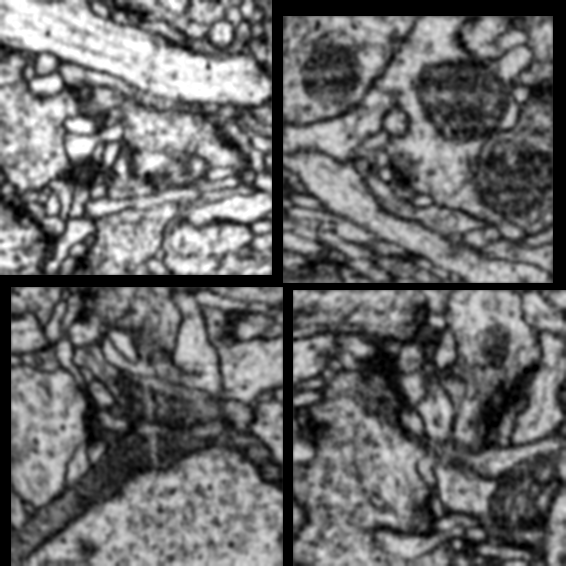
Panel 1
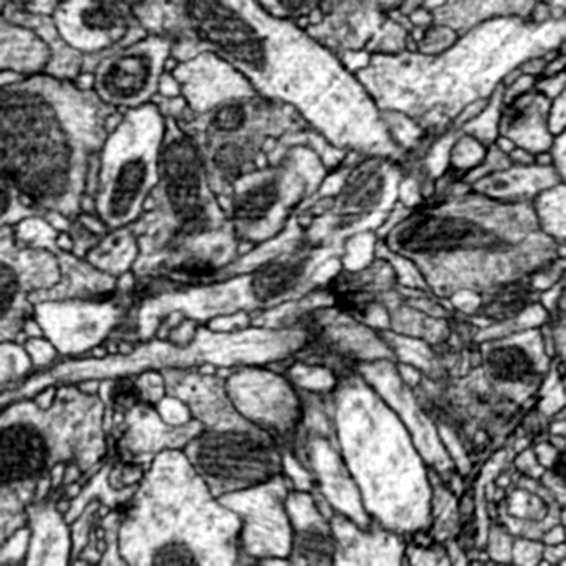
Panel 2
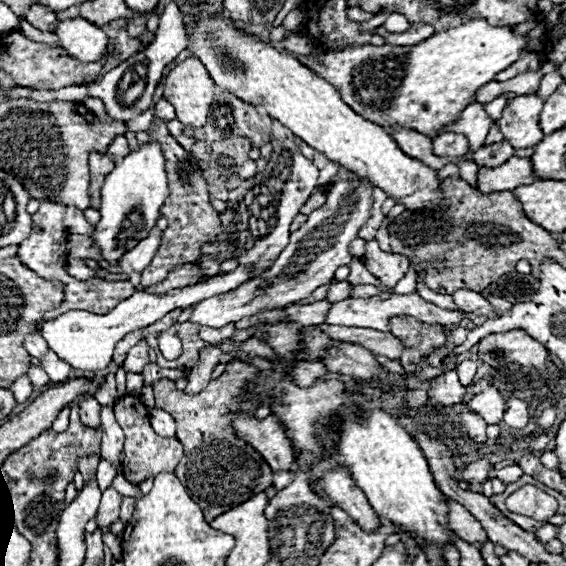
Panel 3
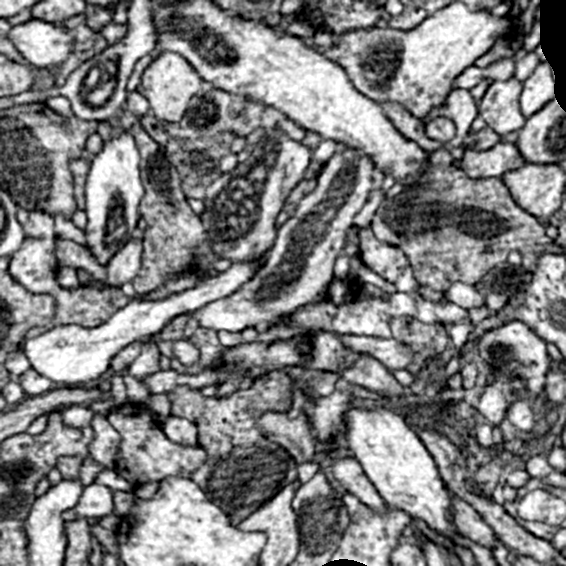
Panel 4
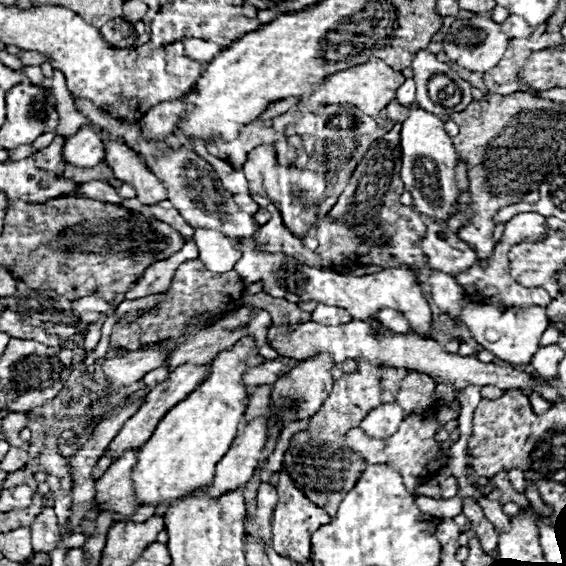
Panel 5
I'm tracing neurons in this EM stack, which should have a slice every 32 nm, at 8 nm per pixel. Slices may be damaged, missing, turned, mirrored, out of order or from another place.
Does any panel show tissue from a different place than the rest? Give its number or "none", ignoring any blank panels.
1

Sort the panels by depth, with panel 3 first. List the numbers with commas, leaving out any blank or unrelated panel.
3, 4, 2, 5

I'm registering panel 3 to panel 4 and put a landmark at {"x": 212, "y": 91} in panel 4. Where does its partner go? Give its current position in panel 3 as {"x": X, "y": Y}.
{"x": 228, "y": 99}

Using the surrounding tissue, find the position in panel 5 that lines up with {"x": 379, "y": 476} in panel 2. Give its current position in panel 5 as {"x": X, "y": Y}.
{"x": 194, "y": 455}

